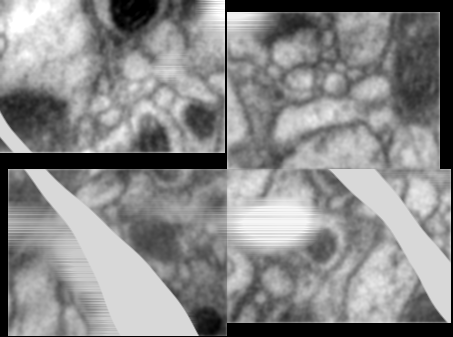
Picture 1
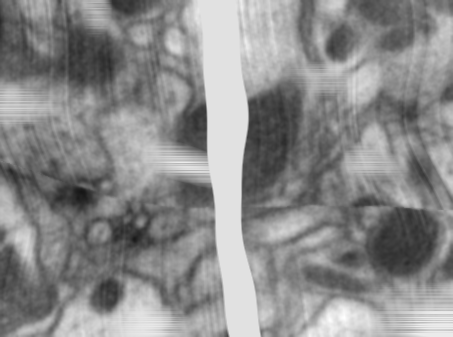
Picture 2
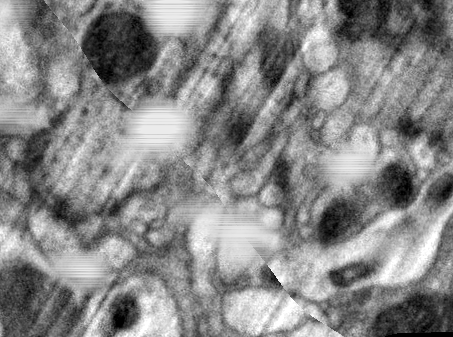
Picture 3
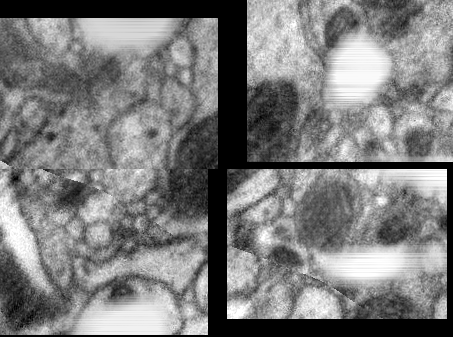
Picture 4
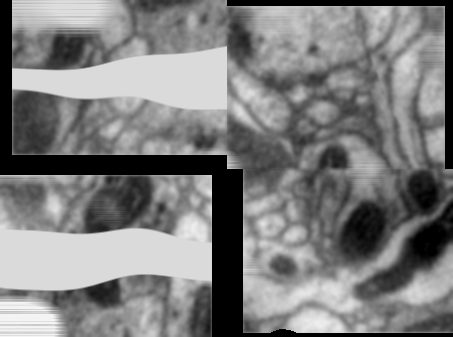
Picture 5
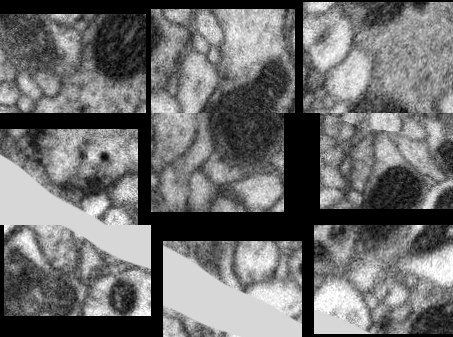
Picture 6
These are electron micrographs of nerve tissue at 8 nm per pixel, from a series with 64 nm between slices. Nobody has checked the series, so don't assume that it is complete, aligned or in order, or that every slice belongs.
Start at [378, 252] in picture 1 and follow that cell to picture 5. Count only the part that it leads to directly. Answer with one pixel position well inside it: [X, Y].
[143, 315]

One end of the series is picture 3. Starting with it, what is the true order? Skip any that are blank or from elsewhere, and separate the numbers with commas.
3, 5, 6, 2, 4, 1

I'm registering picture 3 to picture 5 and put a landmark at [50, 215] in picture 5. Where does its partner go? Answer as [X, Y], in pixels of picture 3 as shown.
[72, 63]

